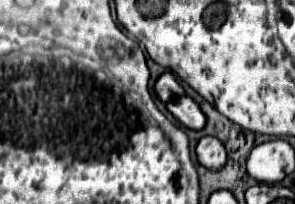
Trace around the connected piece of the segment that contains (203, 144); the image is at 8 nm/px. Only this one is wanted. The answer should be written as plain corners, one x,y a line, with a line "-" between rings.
201,137
201,141
197,143
197,159
203,167
207,169
221,169
227,161
227,153
223,143
217,137

